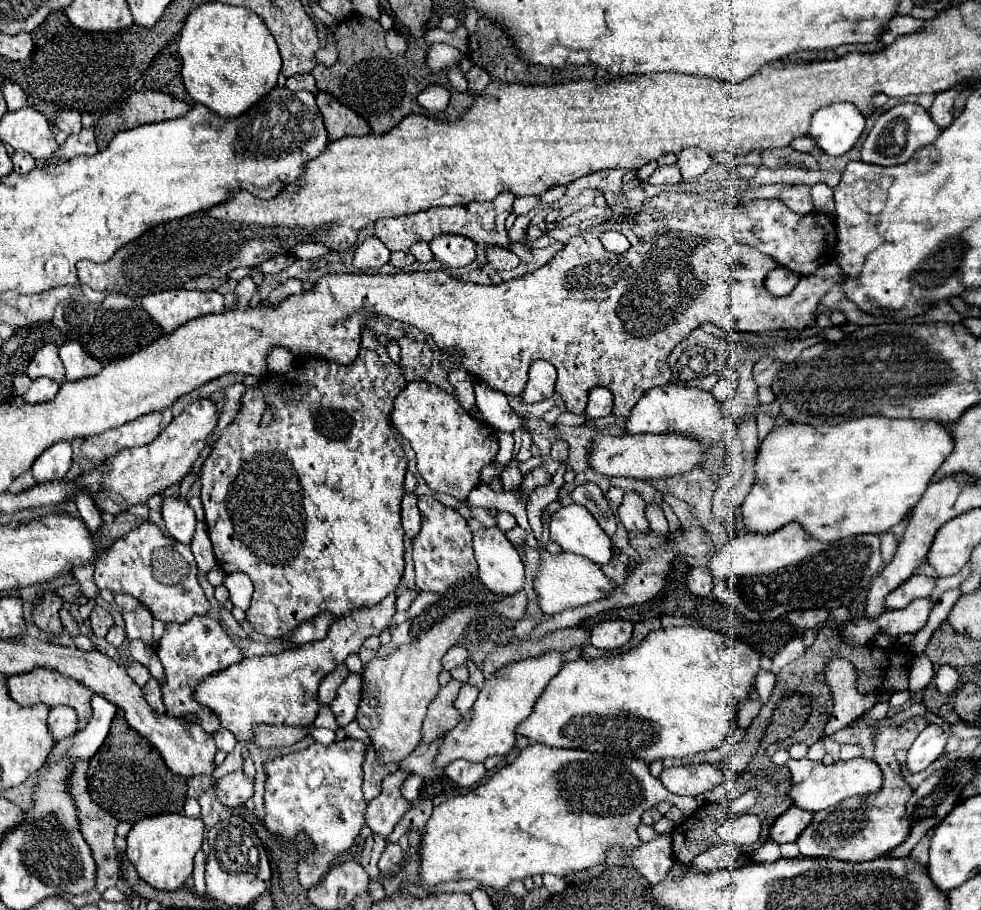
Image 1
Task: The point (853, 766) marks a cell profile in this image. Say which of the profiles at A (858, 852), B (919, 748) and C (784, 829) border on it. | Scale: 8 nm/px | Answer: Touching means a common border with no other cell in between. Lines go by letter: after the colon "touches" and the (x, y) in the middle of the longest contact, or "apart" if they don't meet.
A: touches (858, 795)
B: apart
C: touches (802, 809)

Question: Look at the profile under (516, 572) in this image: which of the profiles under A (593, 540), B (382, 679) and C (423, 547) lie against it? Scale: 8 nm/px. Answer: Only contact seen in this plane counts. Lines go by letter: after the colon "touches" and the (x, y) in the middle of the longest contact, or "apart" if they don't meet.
A: apart
B: touches (512, 593)
C: touches (473, 553)

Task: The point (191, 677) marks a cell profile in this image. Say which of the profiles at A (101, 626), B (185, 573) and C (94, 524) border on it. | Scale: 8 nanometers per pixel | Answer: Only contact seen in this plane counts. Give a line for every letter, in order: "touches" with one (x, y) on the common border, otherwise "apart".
A: apart
B: touches (187, 620)
C: apart

